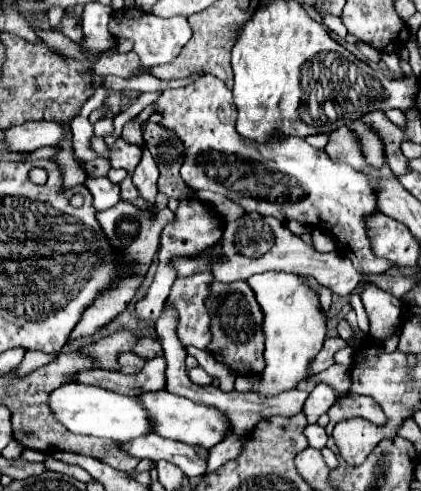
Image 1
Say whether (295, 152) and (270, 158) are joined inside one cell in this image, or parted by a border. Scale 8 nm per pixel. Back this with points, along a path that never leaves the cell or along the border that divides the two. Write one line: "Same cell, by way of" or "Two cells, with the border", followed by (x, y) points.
Same cell, by way of (282, 152)

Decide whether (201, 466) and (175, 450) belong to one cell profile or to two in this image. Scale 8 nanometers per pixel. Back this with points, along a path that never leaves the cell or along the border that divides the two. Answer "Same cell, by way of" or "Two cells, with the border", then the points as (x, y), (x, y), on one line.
Same cell, by way of (190, 453)

